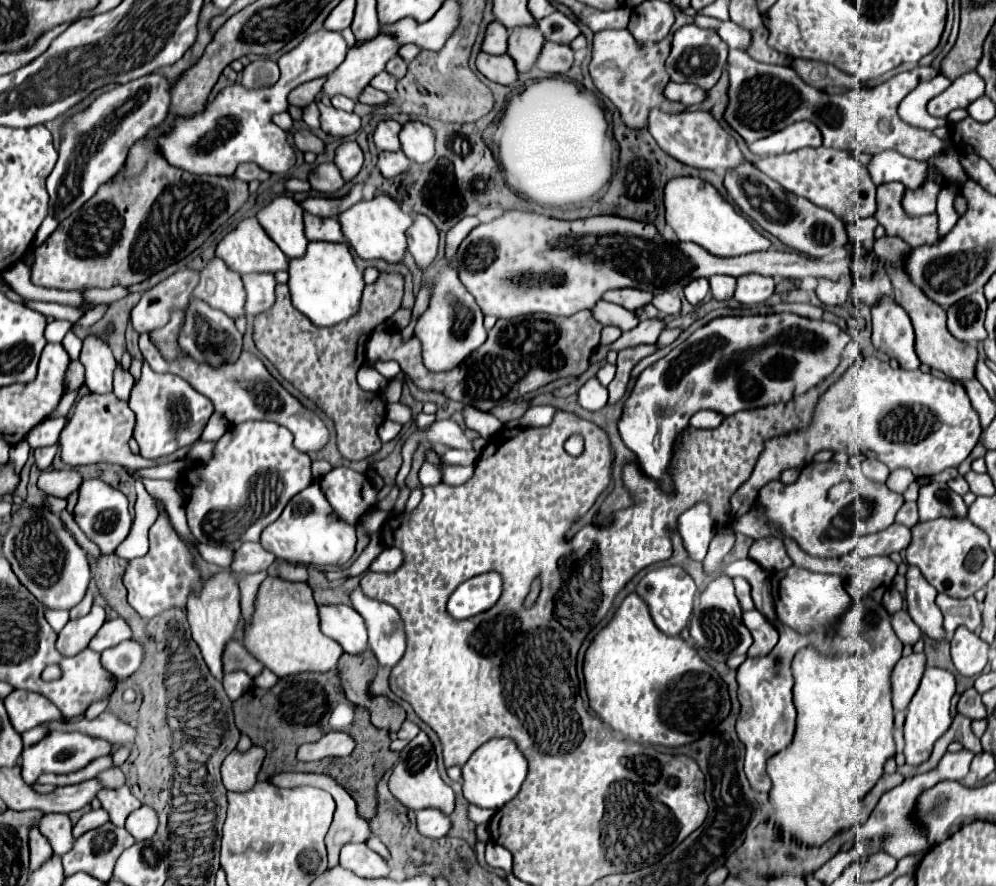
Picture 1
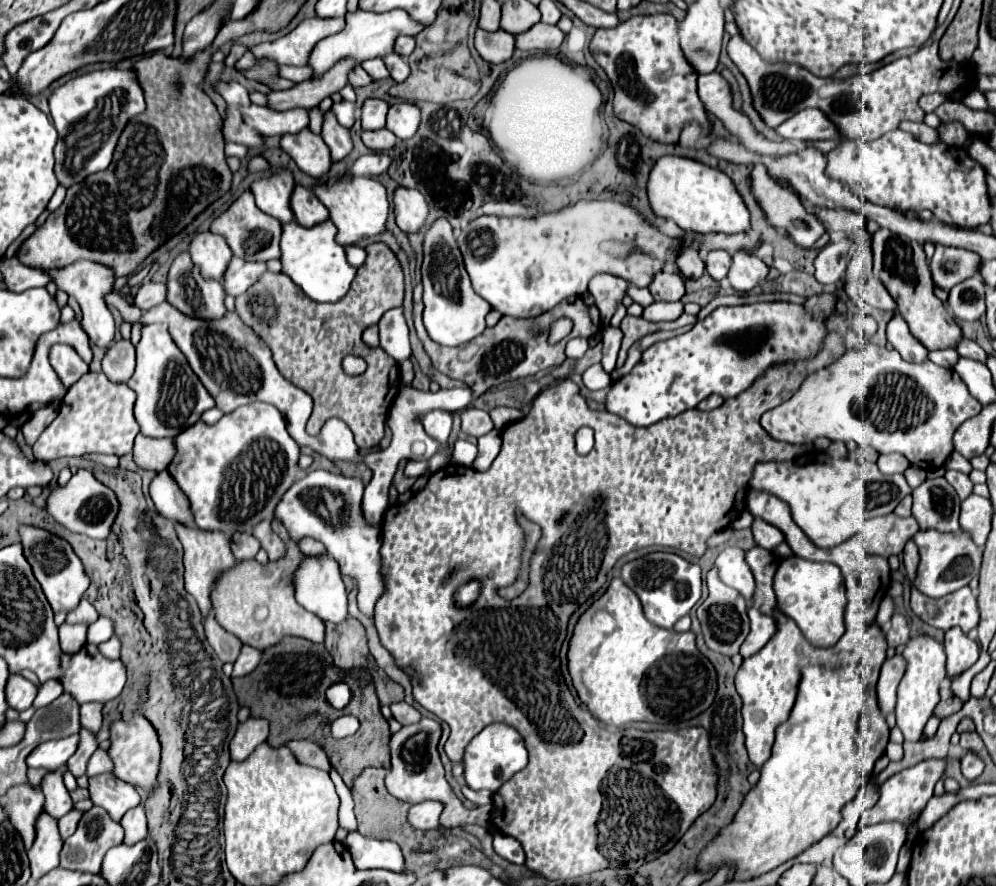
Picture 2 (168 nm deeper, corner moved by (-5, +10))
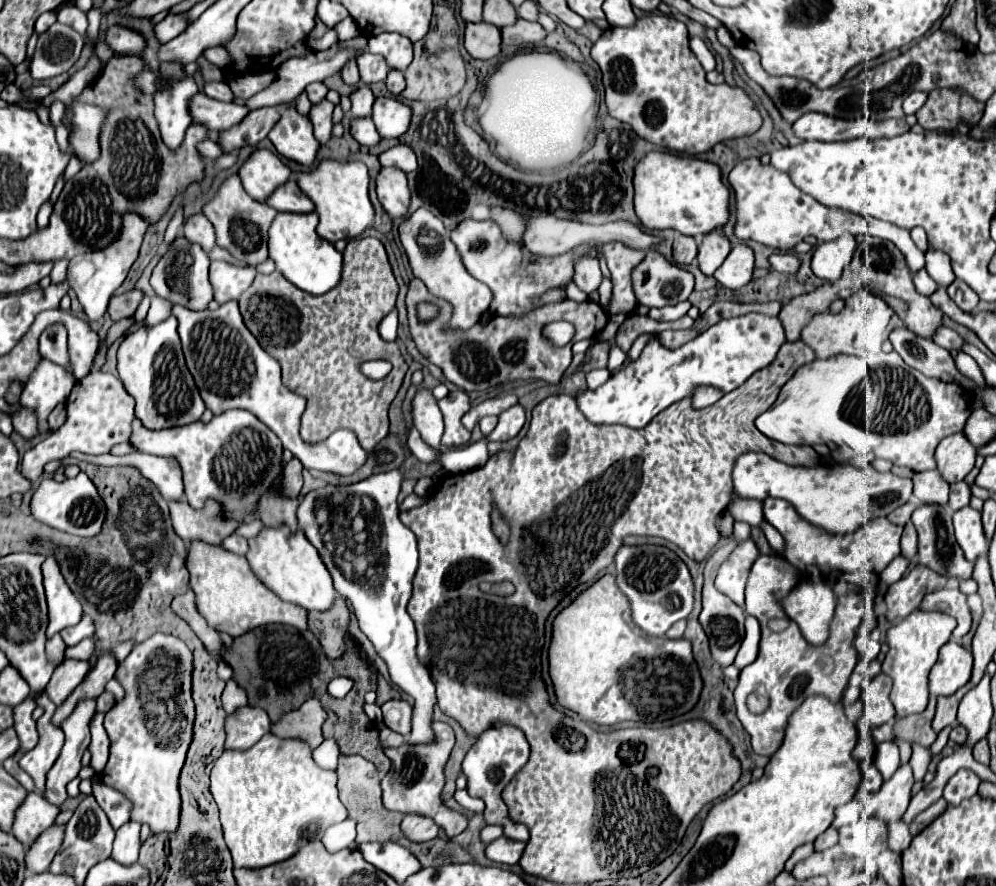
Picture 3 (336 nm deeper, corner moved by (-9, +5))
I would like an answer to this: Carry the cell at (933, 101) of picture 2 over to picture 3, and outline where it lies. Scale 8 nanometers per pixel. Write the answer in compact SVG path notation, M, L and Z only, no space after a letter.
M916 91L916 93L910 93L906 99L904 99L904 113L906 115L914 115L924 103L926 103L926 99L928 99L928 95L926 93L920 93L920 91Z

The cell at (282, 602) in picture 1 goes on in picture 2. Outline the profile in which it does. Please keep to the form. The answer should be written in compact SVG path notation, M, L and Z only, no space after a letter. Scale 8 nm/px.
M271 516L272 530L282 538L286 546L286 554L268 564L258 564L256 560L242 560L236 562L230 570L222 572L216 578L216 586L212 588L210 600L212 600L212 612L216 622L236 638L240 638L244 644L254 646L258 650L264 650L264 646L272 646L280 642L284 636L300 636L308 638L312 642L324 640L324 622L304 610L300 604L296 604L292 594L292 578L290 572L302 562L304 554L298 550L298 546L290 540L284 524Z

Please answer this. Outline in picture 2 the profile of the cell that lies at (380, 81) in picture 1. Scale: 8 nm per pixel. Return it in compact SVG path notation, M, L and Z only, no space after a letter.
M372 58L372 60L366 60L362 64L362 68L374 78L374 80L382 80L382 78L388 78L388 70L384 66L384 58Z

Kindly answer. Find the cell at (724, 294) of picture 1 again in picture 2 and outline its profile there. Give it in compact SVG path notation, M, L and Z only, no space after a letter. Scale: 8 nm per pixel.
M712 250L706 254L704 258L704 264L706 264L706 272L714 278L714 280L724 280L726 274L728 274L728 266L732 264L732 258L726 250Z

